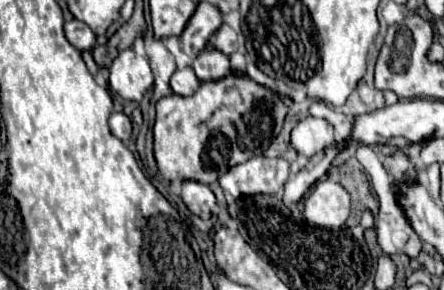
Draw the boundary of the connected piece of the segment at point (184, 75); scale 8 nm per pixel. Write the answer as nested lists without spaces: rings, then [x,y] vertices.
[[[183,68],[183,70],[177,70],[173,76],[171,76],[171,90],[179,96],[191,96],[199,86],[199,80],[193,72],[193,68]]]

